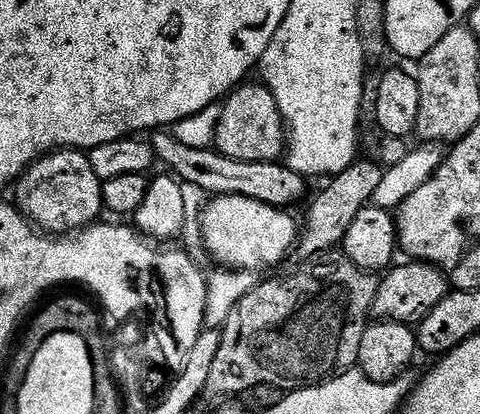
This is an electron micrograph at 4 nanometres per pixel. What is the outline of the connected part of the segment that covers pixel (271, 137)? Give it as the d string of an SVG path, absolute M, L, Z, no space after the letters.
M260 82L238 86L220 104L221 116L213 138L215 149L235 161L277 161L287 151L287 128L273 92Z

